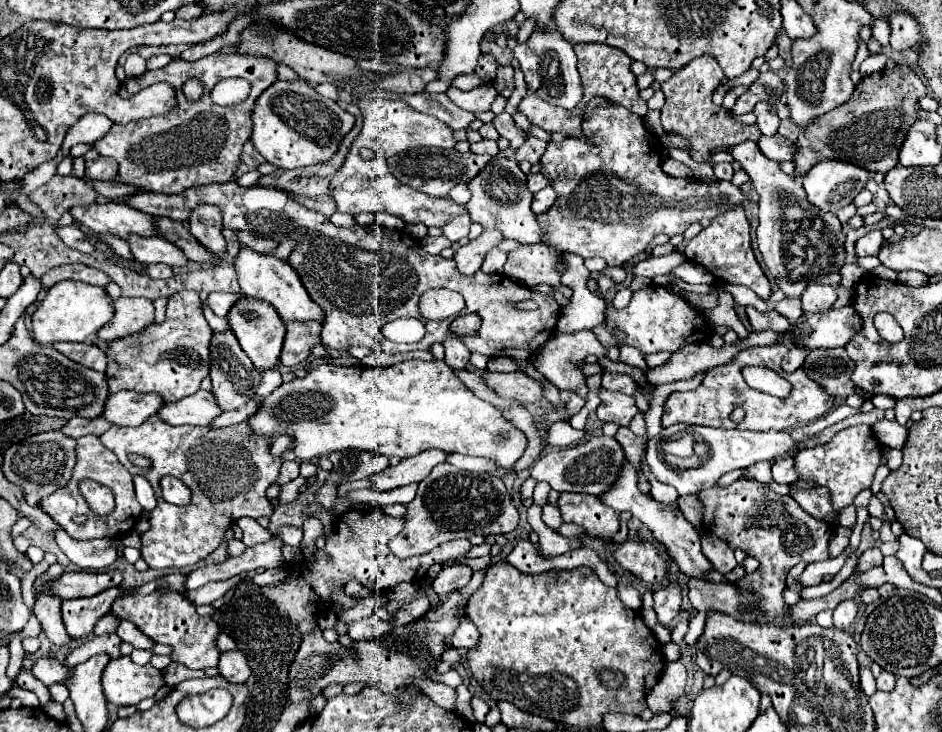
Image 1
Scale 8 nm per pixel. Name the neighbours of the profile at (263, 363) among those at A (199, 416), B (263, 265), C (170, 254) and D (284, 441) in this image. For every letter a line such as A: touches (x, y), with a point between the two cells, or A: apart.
A: apart
B: touches (265, 303)
C: apart
D: apart

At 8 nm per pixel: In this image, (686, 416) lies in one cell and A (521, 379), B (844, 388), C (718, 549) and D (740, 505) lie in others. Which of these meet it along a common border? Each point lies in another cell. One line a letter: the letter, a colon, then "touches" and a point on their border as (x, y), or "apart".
A: apart
B: touches (818, 383)
C: apart
D: apart

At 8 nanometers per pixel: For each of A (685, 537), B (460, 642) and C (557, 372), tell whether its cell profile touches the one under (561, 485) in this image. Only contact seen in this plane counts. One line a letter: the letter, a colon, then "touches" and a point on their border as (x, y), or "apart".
A: touches (616, 478)
B: apart
C: apart

